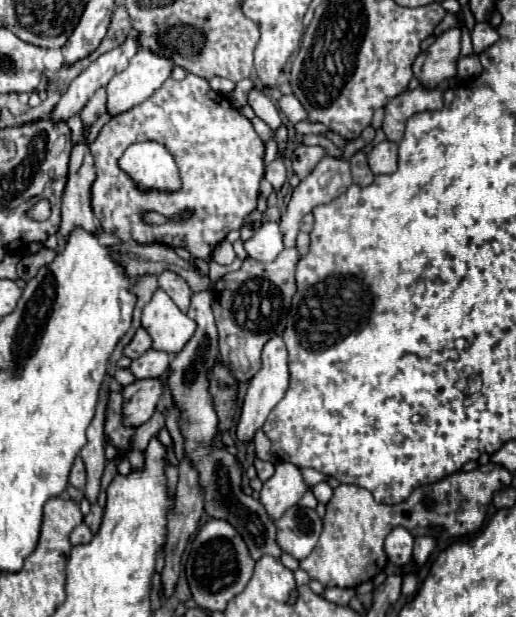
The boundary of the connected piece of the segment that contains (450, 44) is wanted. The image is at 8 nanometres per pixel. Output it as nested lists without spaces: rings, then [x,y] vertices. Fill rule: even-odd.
[[[451,28],[443,32],[425,52],[413,60],[413,74],[423,88],[437,88],[447,78],[455,76],[455,62],[461,50],[461,32]]]

